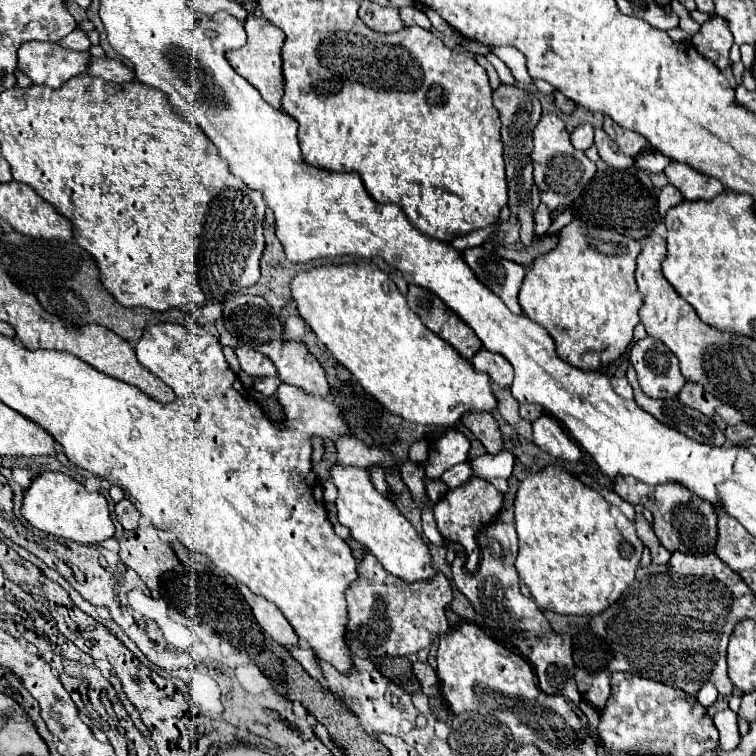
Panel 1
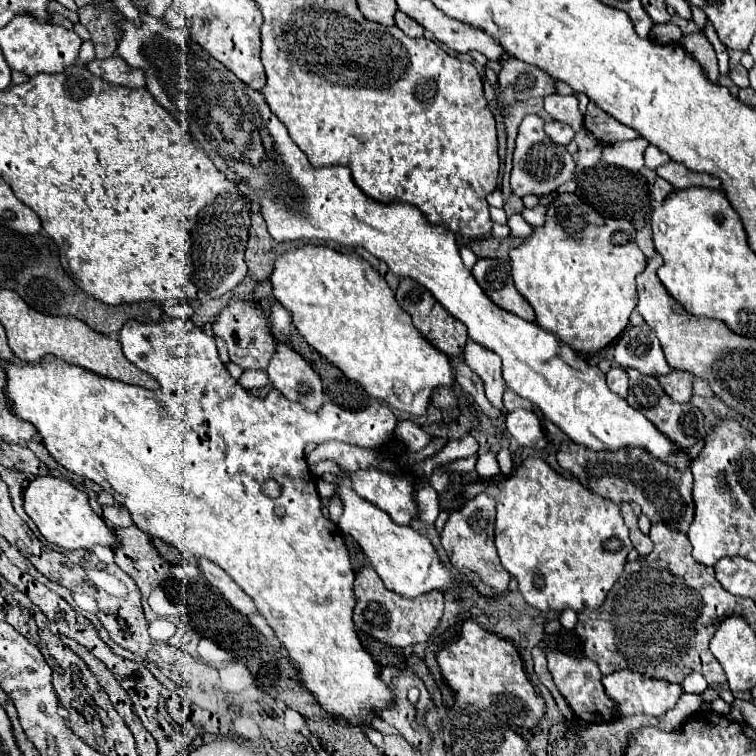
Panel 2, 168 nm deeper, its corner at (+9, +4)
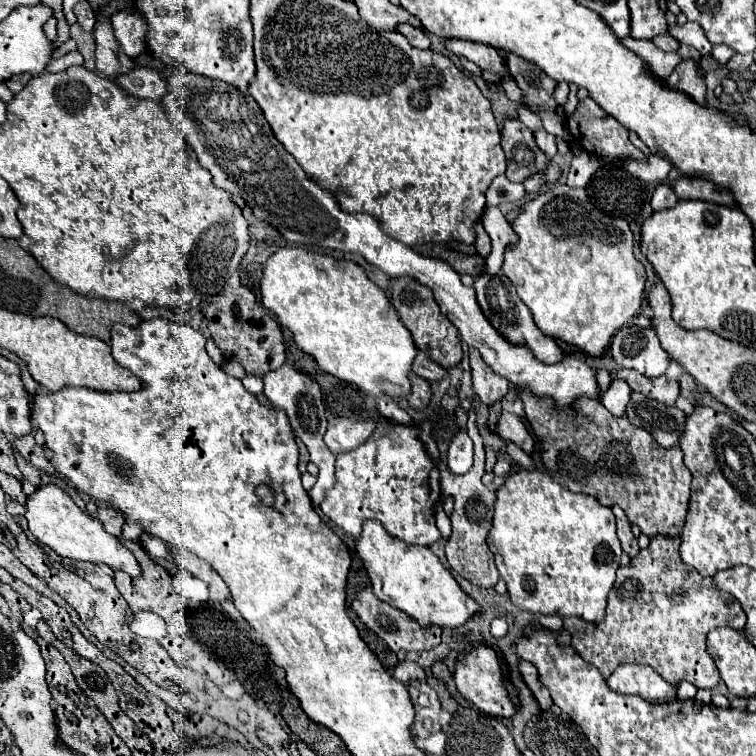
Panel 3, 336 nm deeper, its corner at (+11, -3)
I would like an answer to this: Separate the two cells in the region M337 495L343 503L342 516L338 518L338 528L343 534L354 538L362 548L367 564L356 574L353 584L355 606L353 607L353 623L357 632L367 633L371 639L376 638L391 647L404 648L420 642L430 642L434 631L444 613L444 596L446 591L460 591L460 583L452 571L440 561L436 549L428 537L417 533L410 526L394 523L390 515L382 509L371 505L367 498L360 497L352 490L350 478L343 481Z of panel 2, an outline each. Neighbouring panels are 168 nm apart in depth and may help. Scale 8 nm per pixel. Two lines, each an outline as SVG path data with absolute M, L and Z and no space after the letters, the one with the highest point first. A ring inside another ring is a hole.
M350 478L343 481L337 495L343 503L342 516L337 521L338 528L358 542L367 562L378 573L388 591L408 599L418 598L434 590L441 593L460 591L460 583L447 565L440 561L428 537L417 533L410 526L394 523L388 513L371 505L367 498L360 497L352 490Z
M369 563L364 564L362 570L356 574L353 591L355 596L353 623L357 632L367 633L371 639L376 638L391 647L404 648L432 641L434 631L444 613L443 593L434 590L414 599L401 597L386 589L378 573L374 572Z

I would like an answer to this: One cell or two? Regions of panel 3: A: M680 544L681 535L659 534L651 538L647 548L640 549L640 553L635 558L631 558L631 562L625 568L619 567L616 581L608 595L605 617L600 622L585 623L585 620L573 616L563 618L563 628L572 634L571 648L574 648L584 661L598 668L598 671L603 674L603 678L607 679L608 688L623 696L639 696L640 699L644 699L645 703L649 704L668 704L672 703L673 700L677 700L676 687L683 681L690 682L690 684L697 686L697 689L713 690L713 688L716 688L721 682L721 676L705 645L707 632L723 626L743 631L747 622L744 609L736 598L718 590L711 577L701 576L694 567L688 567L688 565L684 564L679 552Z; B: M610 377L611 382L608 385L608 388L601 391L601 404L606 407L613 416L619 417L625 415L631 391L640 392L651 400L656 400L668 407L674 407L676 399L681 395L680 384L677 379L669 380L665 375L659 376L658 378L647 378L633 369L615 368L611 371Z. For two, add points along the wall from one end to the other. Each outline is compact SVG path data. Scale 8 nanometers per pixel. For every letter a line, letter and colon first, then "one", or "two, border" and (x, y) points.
A: two, border (606, 678), (622, 663), (641, 664), (643, 662), (647, 663), (663, 679), (675, 687)
B: two, border (611, 379), (620, 377), (629, 385), (631, 390)

